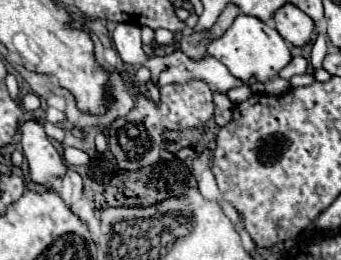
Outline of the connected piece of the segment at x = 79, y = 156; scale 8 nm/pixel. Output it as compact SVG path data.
M64 147L63 158L67 164L72 166L90 164L90 157L83 151L73 147Z

